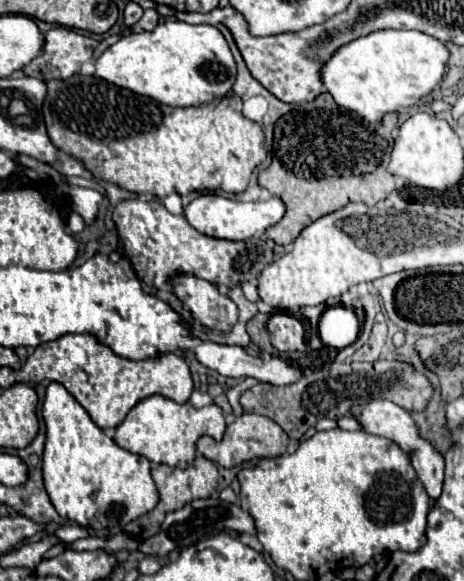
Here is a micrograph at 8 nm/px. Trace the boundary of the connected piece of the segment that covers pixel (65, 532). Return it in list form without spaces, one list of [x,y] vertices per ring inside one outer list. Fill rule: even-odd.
[[[64,525],[59,527],[54,534],[64,542],[73,542],[77,539],[89,537],[86,528],[79,525]]]

